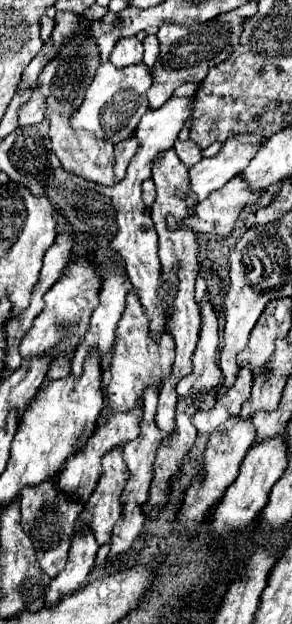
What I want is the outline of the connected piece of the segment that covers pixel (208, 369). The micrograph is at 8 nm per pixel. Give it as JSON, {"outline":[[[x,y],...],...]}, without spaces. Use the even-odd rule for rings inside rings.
{"outline":[[[204,294],[202,302],[200,302],[200,316],[202,316],[200,340],[198,340],[198,348],[192,358],[194,370],[190,376],[180,380],[178,394],[180,396],[196,396],[198,394],[198,408],[212,408],[212,404],[214,404],[212,390],[216,386],[220,386],[224,376],[220,374],[220,368],[216,366],[218,320],[216,320],[216,314],[214,314],[208,294]]]}

